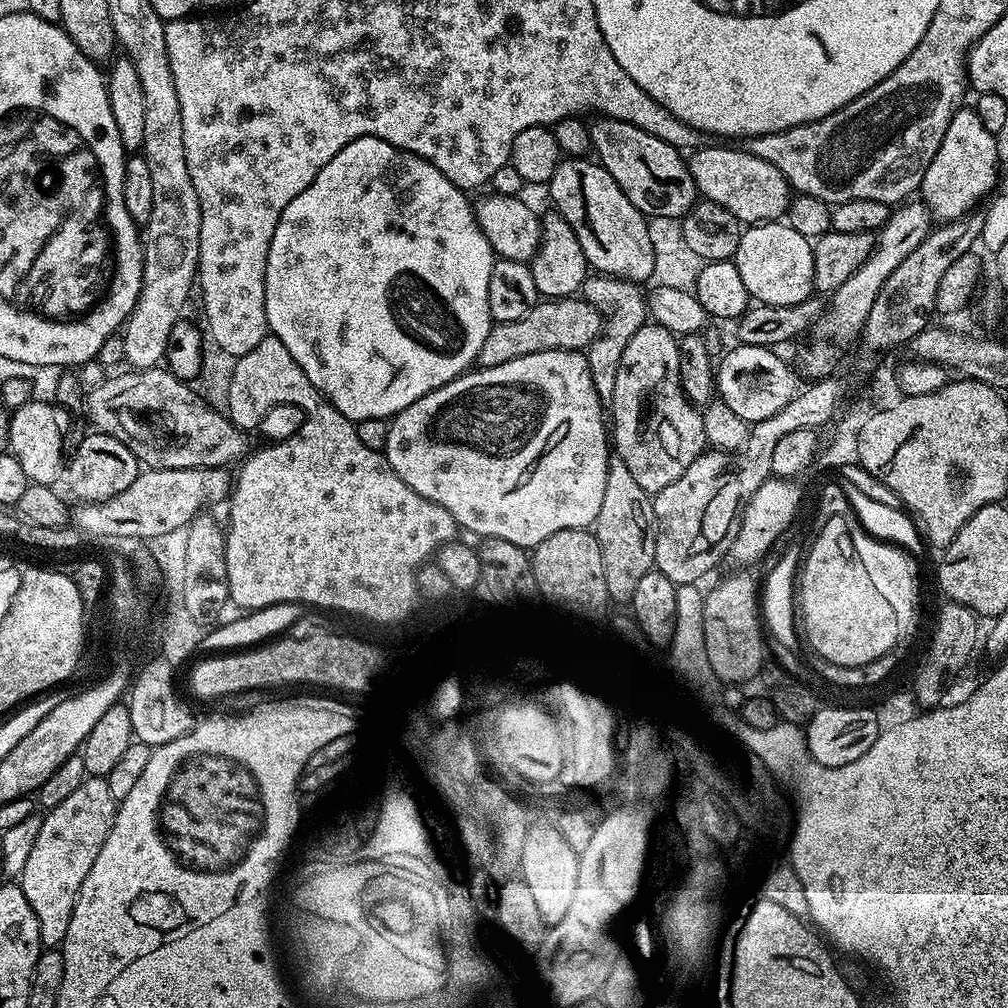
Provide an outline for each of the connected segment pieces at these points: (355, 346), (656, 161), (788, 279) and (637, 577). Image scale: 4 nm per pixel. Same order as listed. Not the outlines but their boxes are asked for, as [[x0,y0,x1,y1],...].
[[266,136,497,422],[589,118,698,220],[734,222,814,306],[594,458,656,601]]

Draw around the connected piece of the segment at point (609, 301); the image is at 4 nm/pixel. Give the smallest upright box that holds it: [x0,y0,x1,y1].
[583,274,650,402]

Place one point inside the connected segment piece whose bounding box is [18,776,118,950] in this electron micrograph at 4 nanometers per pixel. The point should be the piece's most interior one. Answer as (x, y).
(72, 833)

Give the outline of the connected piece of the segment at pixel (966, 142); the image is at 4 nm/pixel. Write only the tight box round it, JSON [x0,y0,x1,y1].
[918,106,1001,222]

